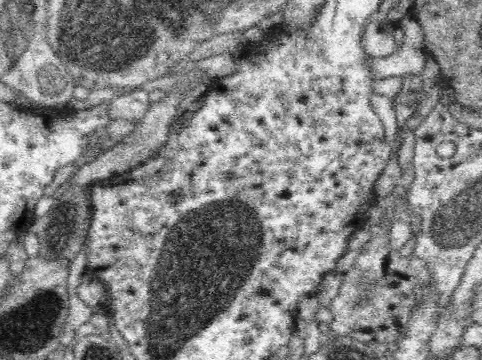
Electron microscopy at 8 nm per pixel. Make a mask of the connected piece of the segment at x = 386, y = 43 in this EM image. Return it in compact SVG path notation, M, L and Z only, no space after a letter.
M373 18L367 22L361 34L363 50L373 58L389 58L398 49L395 45L391 24Z

